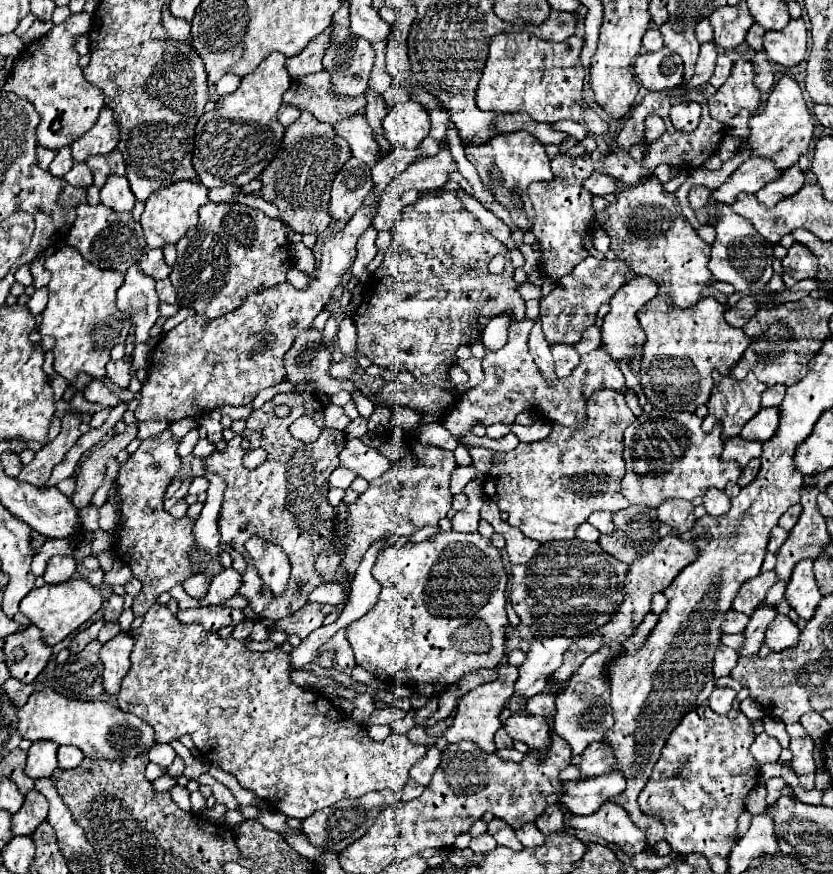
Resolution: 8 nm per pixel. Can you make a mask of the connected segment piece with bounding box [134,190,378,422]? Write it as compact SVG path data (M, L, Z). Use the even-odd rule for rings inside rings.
M372 190L344 230L324 244L324 254L308 288L296 290L286 282L278 288L270 288L270 292L246 298L242 308L226 316L208 320L196 314L166 332L154 346L150 374L140 392L142 400L134 410L136 422L176 422L188 416L200 418L220 404L246 406L256 398L258 390L280 384L284 380L282 356L294 342L294 336L312 326L312 320L324 310L334 288L340 284L340 278L354 264L356 242L366 228L372 226L376 210L378 200Z

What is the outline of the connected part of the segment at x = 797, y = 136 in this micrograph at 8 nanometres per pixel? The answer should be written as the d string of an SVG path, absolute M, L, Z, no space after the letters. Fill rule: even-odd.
M784 76L774 86L764 110L758 116L750 118L750 134L748 134L750 156L768 158L774 162L778 170L788 170L794 162L798 162L800 154L808 152L808 146L812 142L812 132L814 132L814 122L804 102L802 90L790 76Z

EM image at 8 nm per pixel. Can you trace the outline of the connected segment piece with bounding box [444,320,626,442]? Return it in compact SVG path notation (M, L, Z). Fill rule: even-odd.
M532 320L526 324L526 332L518 332L516 336L508 336L508 342L504 348L496 352L486 352L482 360L482 368L486 378L472 390L464 392L458 406L446 416L444 428L458 440L472 432L476 424L490 426L494 422L506 422L512 424L516 414L520 412L532 412L538 416L538 412L546 412L548 422L556 422L570 428L582 428L586 422L586 400L602 390L602 388L614 388L618 392L626 392L624 386L624 374L620 372L618 364L606 356L604 350L594 350L586 356L582 356L578 368L568 376L560 378L550 386L542 376L538 376L538 368L534 368L534 360L528 352L528 334L530 334Z

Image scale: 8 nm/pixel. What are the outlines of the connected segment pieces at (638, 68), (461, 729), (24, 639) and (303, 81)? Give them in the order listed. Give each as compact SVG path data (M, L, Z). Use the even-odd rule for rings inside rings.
M668 48L640 54L634 62L634 76L646 90L666 90L682 82L682 58Z
M508 662L498 664L498 678L492 680L490 684L482 684L470 692L466 692L456 706L456 716L454 716L454 726L446 730L446 740L448 742L460 742L460 740L472 740L476 742L484 752L494 752L494 734L500 728L500 712L506 704L506 700L514 694L514 680L516 668L512 668Z
M30 626L26 632L12 634L4 644L6 666L10 674L24 684L32 684L34 678L46 668L52 658L52 648L48 648L36 626Z
M324 70L316 74L308 74L290 84L290 88L284 92L284 102L294 104L300 110L308 110L318 120L328 124L350 118L358 114L360 108L366 106L364 96L354 100L338 100L332 94L328 94L328 86L330 80Z

